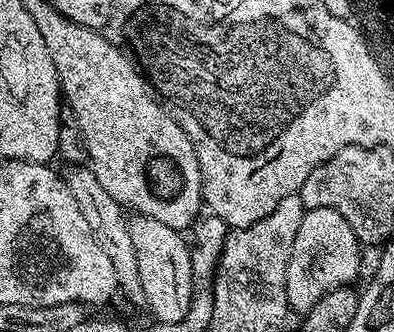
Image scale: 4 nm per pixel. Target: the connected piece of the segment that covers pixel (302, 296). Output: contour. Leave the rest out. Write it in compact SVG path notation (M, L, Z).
M331 207L306 209L303 223L299 223L299 235L295 235L295 247L291 247L291 259L287 263L287 299L294 314L304 315L327 291L335 291L341 285L352 286L361 269L363 246L358 241L351 223L343 219L339 211Z

